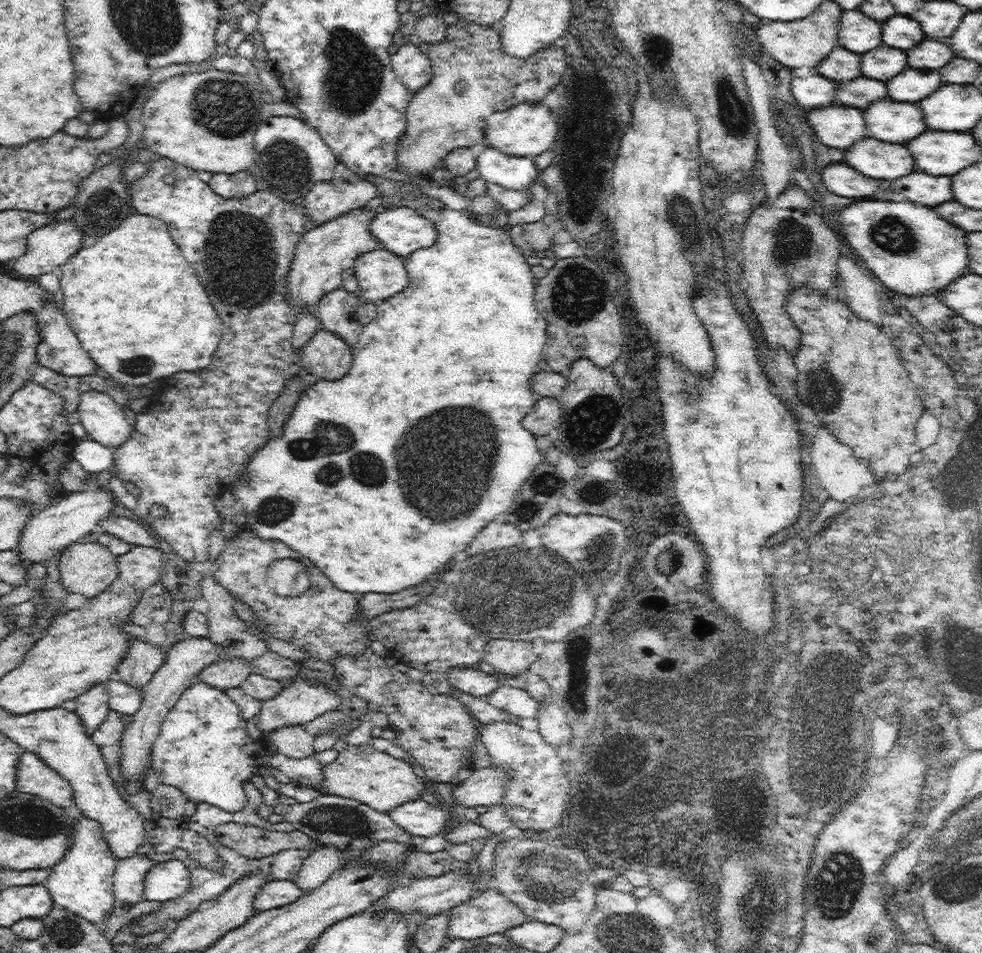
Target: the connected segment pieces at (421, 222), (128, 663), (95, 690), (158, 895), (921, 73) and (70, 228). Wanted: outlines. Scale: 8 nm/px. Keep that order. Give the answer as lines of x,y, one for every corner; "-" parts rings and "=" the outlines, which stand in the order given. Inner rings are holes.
397,206
379,209
370,224
371,234
380,240
380,245
390,252
407,258
420,248
428,248
436,242
437,229
418,214
418,208
=
133,638
128,644
126,656
116,666
115,671
120,675
122,682
144,690
152,680
152,676
164,664
164,659
165,652
160,646
=
96,684
90,690
80,694
75,699
76,711
83,721
86,733
92,736
95,728
106,721
109,712
109,697
107,684
=
182,860
157,862
150,868
143,882
143,898
166,902
182,896
192,886
190,869
=
904,70
888,80
888,94
900,102
918,102
942,86
938,70
=
70,219
51,221
28,235
26,252
13,264
19,276
31,277
52,272
74,256
87,241
80,226

